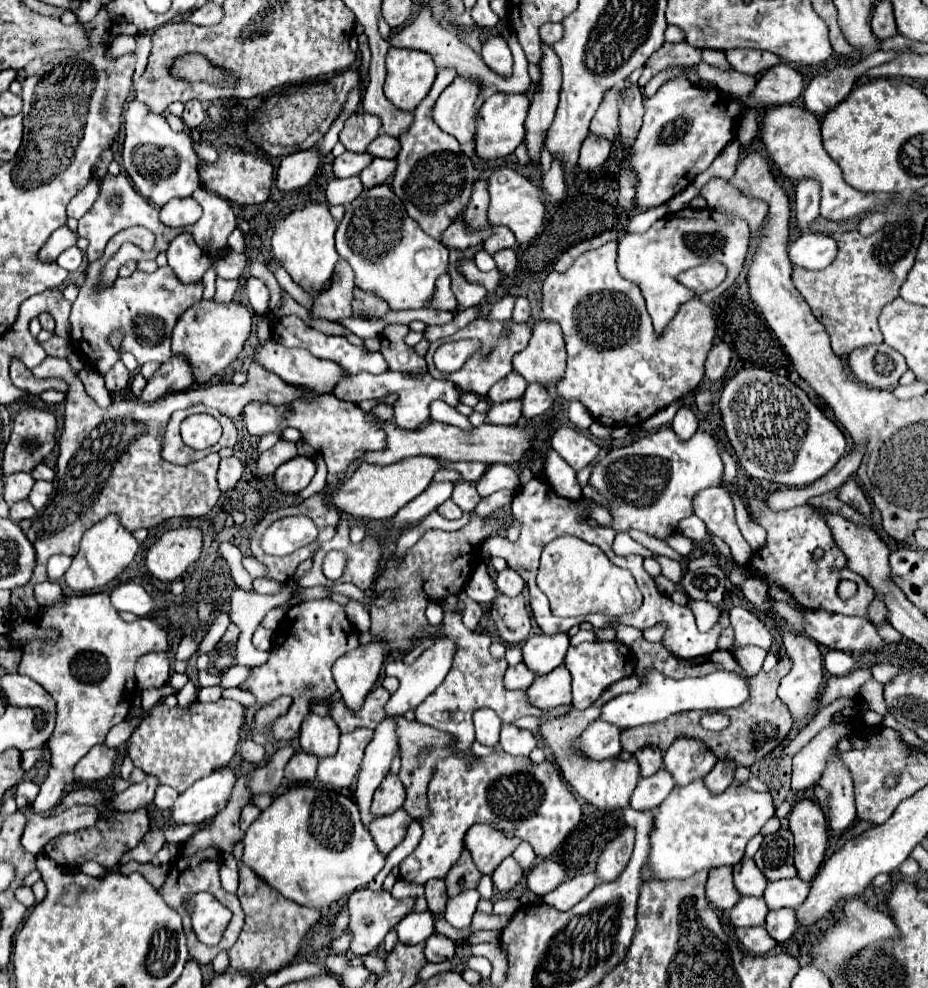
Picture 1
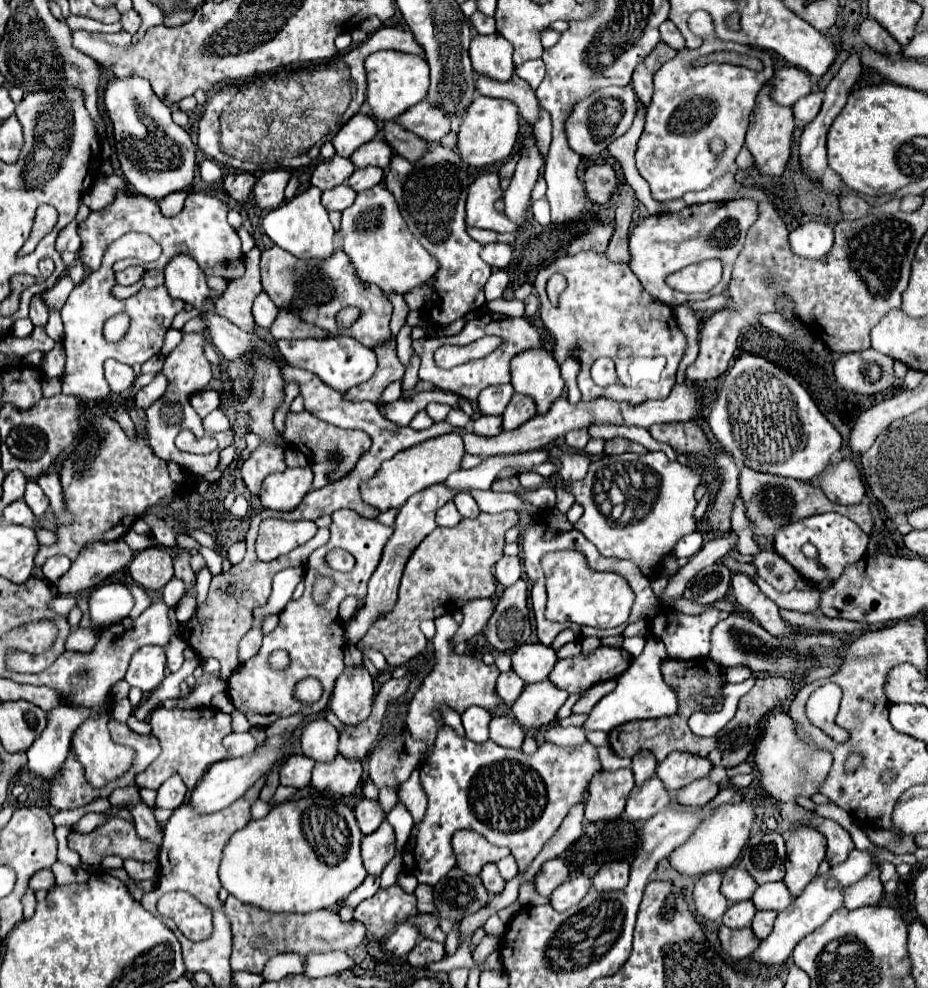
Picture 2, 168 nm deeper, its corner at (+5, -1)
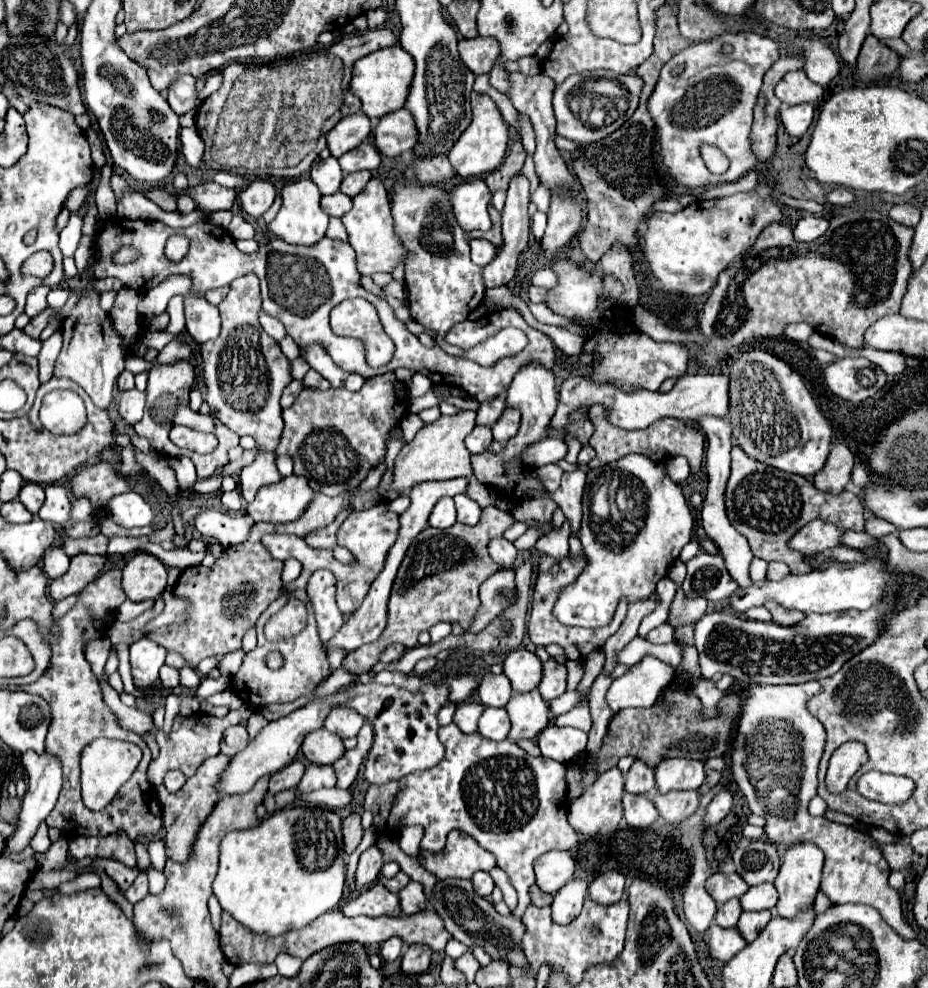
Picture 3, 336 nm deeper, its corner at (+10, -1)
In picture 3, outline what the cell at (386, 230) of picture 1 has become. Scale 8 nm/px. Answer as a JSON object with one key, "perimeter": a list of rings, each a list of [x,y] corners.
{"perimeter":[[[372,178],[366,184],[366,188],[354,196],[354,208],[342,216],[342,224],[348,232],[350,246],[356,250],[360,274],[366,274],[366,276],[372,276],[376,272],[392,274],[392,270],[398,264],[406,262],[410,252],[406,248],[402,248],[402,242],[400,242],[398,234],[394,232],[394,220],[390,214],[388,192],[378,178]]]}

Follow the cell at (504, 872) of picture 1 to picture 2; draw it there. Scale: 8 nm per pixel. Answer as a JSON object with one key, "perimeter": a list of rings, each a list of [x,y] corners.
{"perimeter":[[[487,864],[487,866],[483,866],[483,870],[481,870],[479,876],[481,876],[483,886],[487,888],[489,894],[499,894],[499,892],[503,890],[503,886],[505,886],[505,880],[499,876],[495,864]]]}

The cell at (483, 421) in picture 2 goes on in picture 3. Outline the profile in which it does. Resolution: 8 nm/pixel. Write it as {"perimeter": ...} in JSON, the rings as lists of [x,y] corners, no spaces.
{"perimeter":[[[476,426],[472,430],[472,434],[466,438],[466,448],[472,454],[480,454],[484,452],[492,442],[492,428],[490,426]]]}

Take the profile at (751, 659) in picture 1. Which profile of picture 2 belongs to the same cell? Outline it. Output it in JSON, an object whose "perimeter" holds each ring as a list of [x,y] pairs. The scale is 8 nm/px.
{"perimeter":[[[737,666],[737,668],[727,670],[727,682],[743,682],[749,676],[751,676],[751,672],[745,666]]]}

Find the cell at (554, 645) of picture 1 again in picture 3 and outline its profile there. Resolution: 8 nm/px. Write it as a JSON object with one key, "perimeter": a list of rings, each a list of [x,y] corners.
{"perimeter":[[[518,648],[506,656],[504,674],[510,678],[516,692],[530,692],[540,684],[542,662],[534,652]]]}

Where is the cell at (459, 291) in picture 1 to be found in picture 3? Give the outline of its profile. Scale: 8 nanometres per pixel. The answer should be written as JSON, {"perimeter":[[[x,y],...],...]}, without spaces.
{"perimeter":[[[398,182],[392,188],[392,216],[394,228],[402,244],[414,254],[416,260],[406,260],[406,286],[410,314],[424,328],[438,332],[438,342],[450,354],[452,346],[444,344],[444,334],[456,324],[464,322],[468,312],[480,306],[484,300],[482,266],[470,260],[470,246],[464,230],[458,226],[452,206],[450,192],[436,184]]]}

